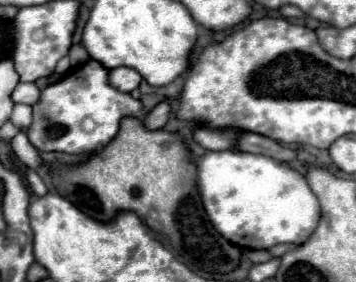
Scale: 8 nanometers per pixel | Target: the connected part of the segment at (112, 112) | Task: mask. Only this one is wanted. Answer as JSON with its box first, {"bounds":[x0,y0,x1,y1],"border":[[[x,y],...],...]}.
{"bounds":[27,60,143,154],"border":[[[89,60],[83,66],[75,66],[63,80],[53,86],[45,86],[37,104],[33,104],[33,124],[27,130],[31,144],[37,150],[57,150],[69,154],[91,154],[109,144],[123,116],[143,118],[143,106],[131,94],[123,94],[109,86],[107,68]]]}

